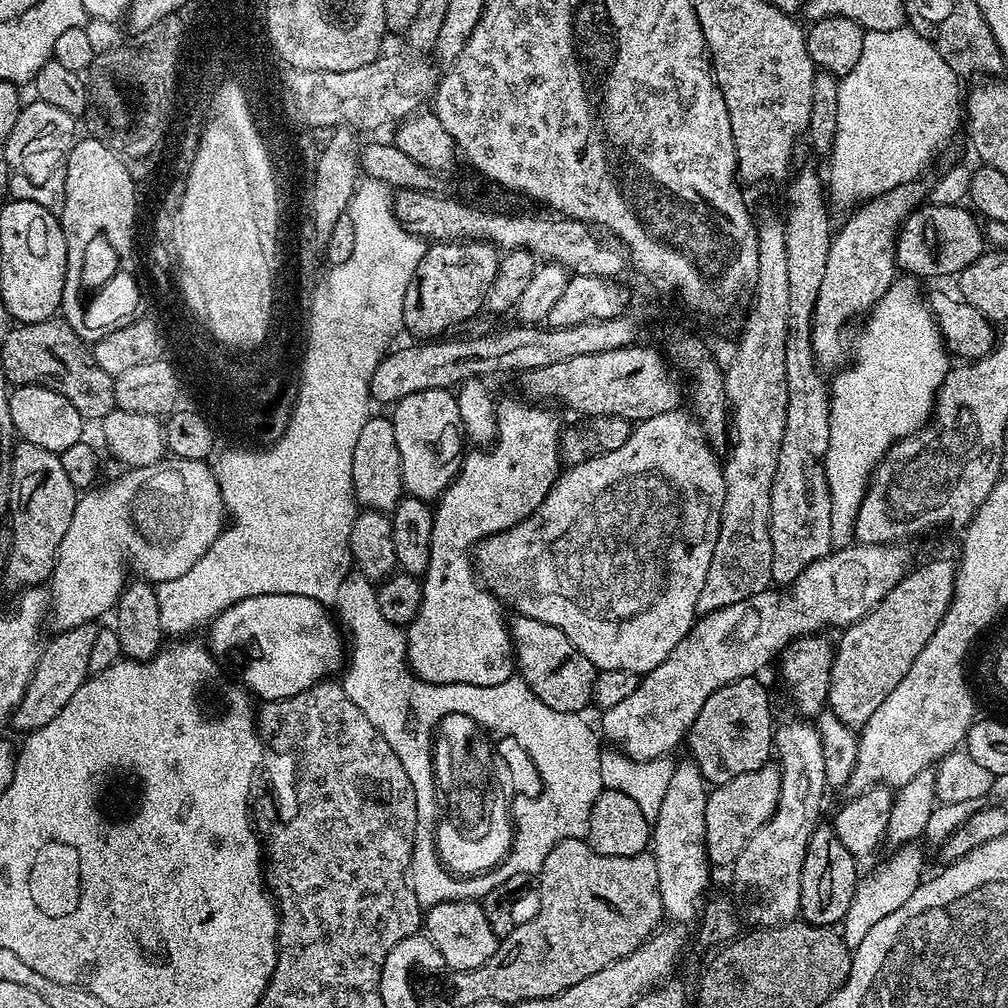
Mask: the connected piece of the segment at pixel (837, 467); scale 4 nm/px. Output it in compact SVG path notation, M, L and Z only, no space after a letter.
M912 278L897 279L872 305L866 316L868 321L864 324L864 333L856 340L856 361L849 368L841 367L835 373L836 381L831 381L830 384L830 442L824 451L822 463L824 483L828 487L831 504L832 543L836 546L848 546L853 543L856 515L862 506L864 492L868 489L869 476L897 440L905 440L924 427L932 414L936 394L944 385L944 379L950 371L950 353L943 336L940 335L940 327L936 325L936 317L932 315L931 307L925 301L924 304L920 301L920 292L916 289L916 284L917 281Z

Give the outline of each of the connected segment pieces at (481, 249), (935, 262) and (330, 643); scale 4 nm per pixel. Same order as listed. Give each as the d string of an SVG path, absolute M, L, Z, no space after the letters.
M445 240L432 242L425 247L424 256L418 262L414 274L410 278L410 286L406 290L402 314L404 315L404 328L412 331L416 338L436 338L439 332L468 320L476 311L483 309L484 296L495 280L499 270L501 253L493 245L484 244L480 240L461 242L458 240Z
M925 202L905 218L904 225L900 227L900 235L896 238L896 263L903 271L904 268L908 271L905 273L909 277L955 277L962 269L984 255L985 229L977 213L965 208L960 204L936 205Z
M262 594L251 596L237 604L231 604L228 609L215 620L211 621L213 653L240 652L240 676L243 687L253 697L261 696L261 701L285 700L294 694L310 690L321 683L336 668L340 660L340 640L336 637L337 625L333 617L327 616L325 605L305 596Z

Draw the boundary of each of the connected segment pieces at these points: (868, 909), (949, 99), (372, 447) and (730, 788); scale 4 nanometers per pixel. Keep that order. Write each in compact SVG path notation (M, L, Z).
M904 842L899 846L901 848L881 868L874 869L865 880L863 877L856 885L856 893L850 902L850 910L846 910L842 921L842 935L846 946L850 949L854 950L858 942L866 938L866 933L877 922L882 922L882 918L886 918L886 914L894 914L894 910L898 910L902 902L906 902L906 898L910 898L910 894L918 890L922 882L925 873L923 874L924 852L919 848L921 845L916 842Z
M902 26L885 32L865 31L862 54L858 62L837 83L838 112L836 133L830 161L832 173L826 176L826 188L833 205L859 205L873 196L881 196L894 186L917 179L924 164L928 164L948 144L956 132L956 122L962 118L961 81L954 70L942 60L941 54L926 37L915 29Z
M369 415L366 426L358 433L352 463L352 495L361 509L391 513L405 495L398 442L394 442L394 426L387 415Z
M775 763L740 774L730 782L713 787L706 802L706 838L708 859L713 865L735 864L742 846L774 814L780 798L780 770Z

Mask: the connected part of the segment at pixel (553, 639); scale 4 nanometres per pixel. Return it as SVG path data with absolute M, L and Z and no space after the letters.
M517 615L516 621L511 621L510 635L514 645L514 664L518 669L519 679L527 682L534 695L546 706L550 706L559 712L583 713L584 707L592 704L592 687L596 681L597 669L582 653L571 644L569 638L554 625L547 625L546 622L536 621L532 617Z

